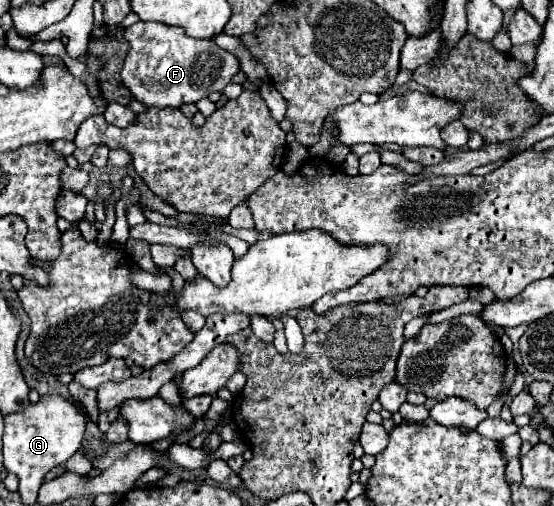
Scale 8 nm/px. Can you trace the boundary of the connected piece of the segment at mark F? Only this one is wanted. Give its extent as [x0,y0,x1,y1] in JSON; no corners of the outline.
[122,22,240,108]

